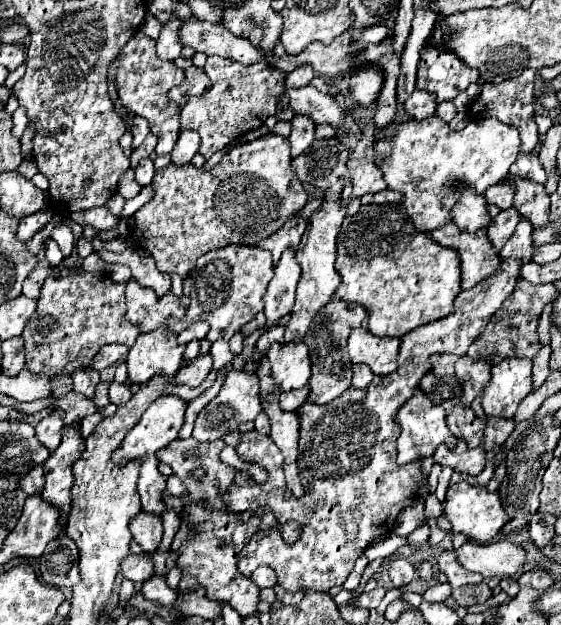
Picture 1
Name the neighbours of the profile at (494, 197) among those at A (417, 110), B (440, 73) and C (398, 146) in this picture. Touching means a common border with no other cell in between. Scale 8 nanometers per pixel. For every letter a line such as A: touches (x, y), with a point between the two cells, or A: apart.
A: apart
B: apart
C: touches (494, 184)

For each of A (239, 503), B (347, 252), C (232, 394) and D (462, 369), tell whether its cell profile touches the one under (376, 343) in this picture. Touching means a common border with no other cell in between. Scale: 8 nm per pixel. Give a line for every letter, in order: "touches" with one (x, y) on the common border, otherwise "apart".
A: touches (397, 362)
B: touches (379, 335)
C: apart
D: apart

